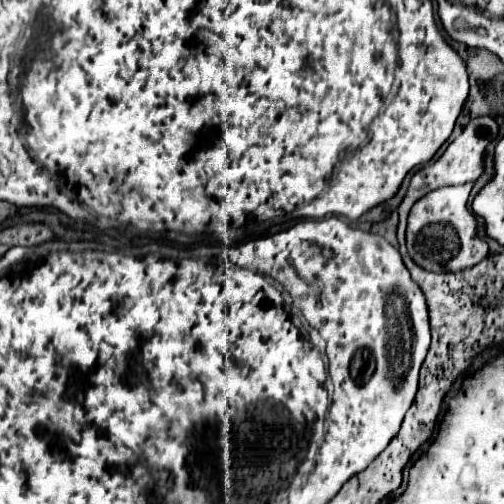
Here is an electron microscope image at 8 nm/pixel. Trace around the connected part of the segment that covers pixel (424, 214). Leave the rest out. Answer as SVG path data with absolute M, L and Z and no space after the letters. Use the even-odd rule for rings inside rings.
M474 182L460 186L442 186L428 192L412 206L406 228L406 244L410 256L422 268L428 268L432 272L456 272L488 256L488 244L478 238L476 216L466 206L472 186Z

